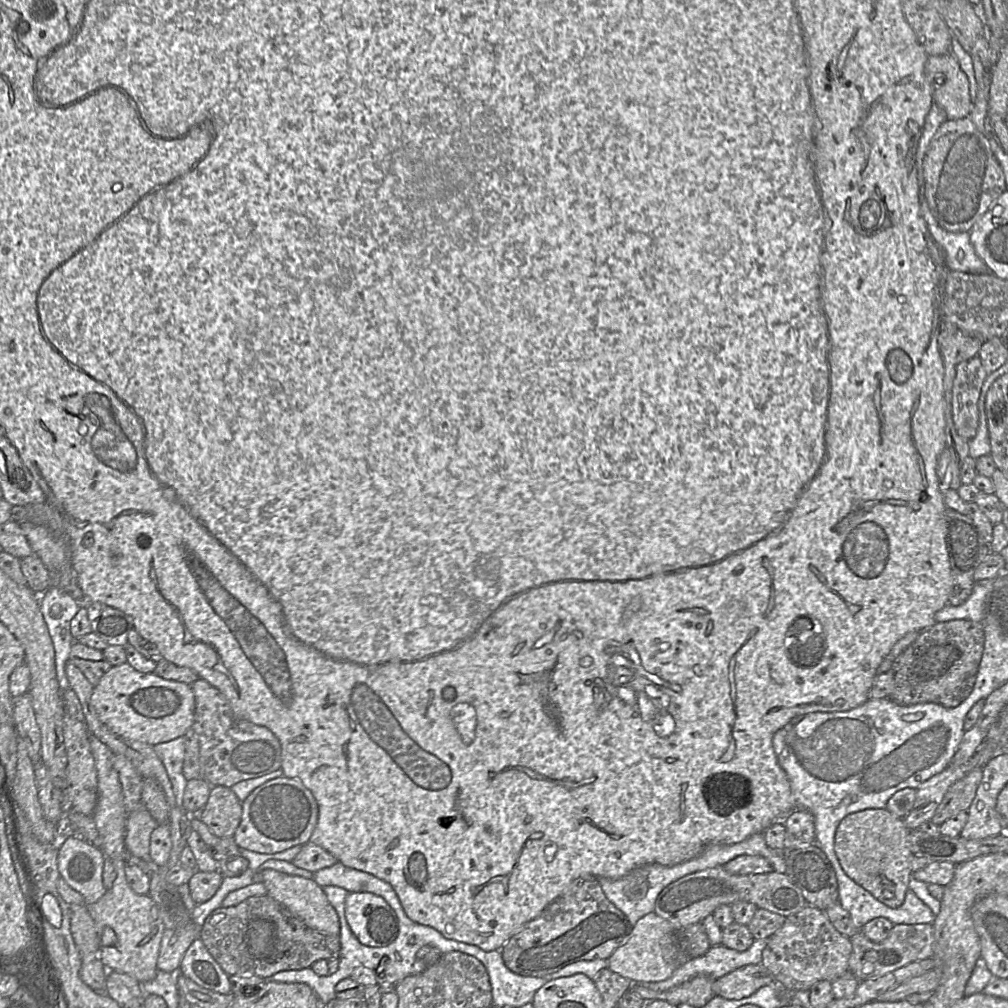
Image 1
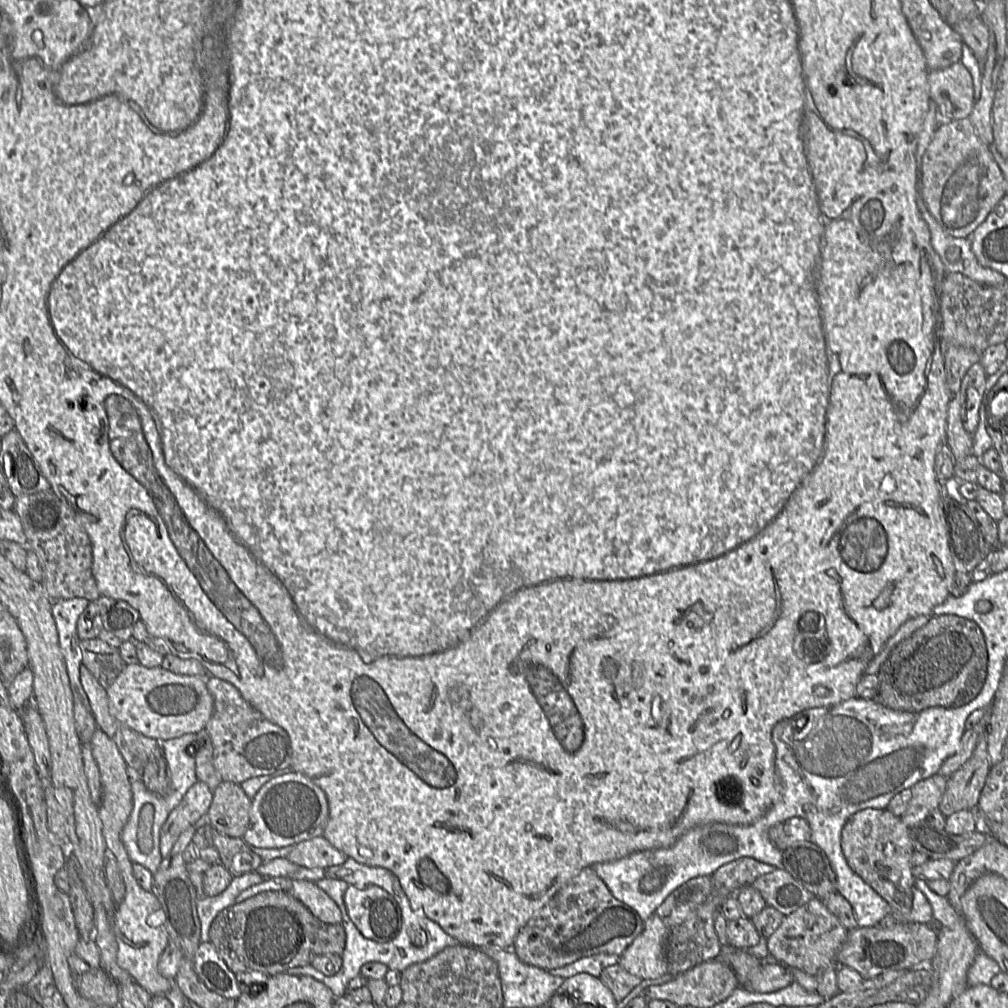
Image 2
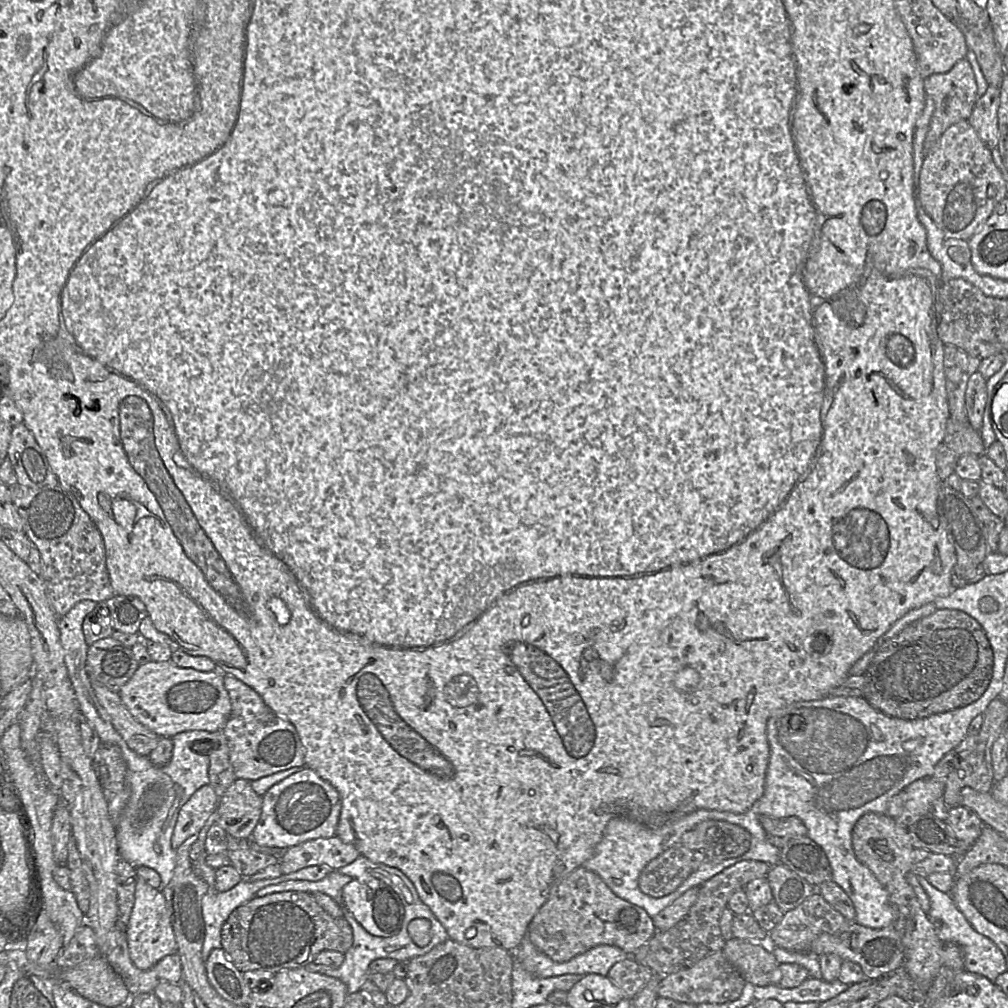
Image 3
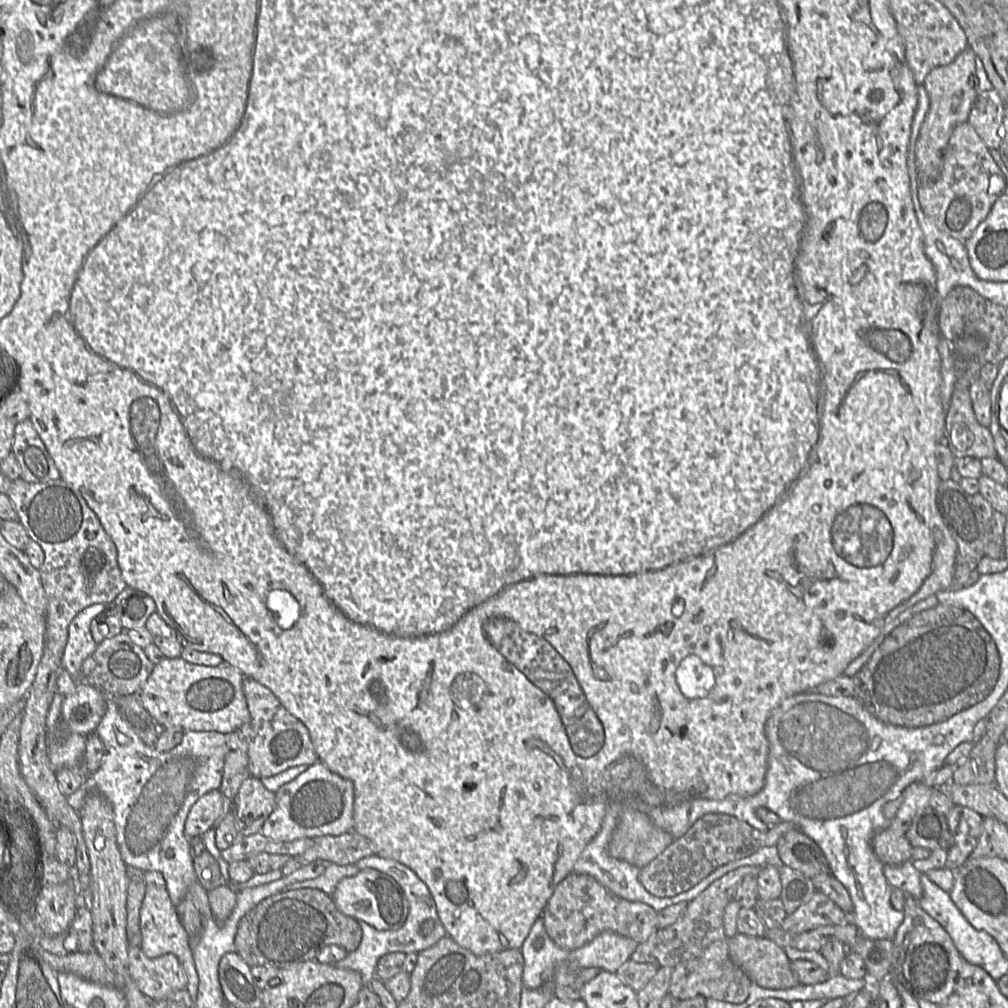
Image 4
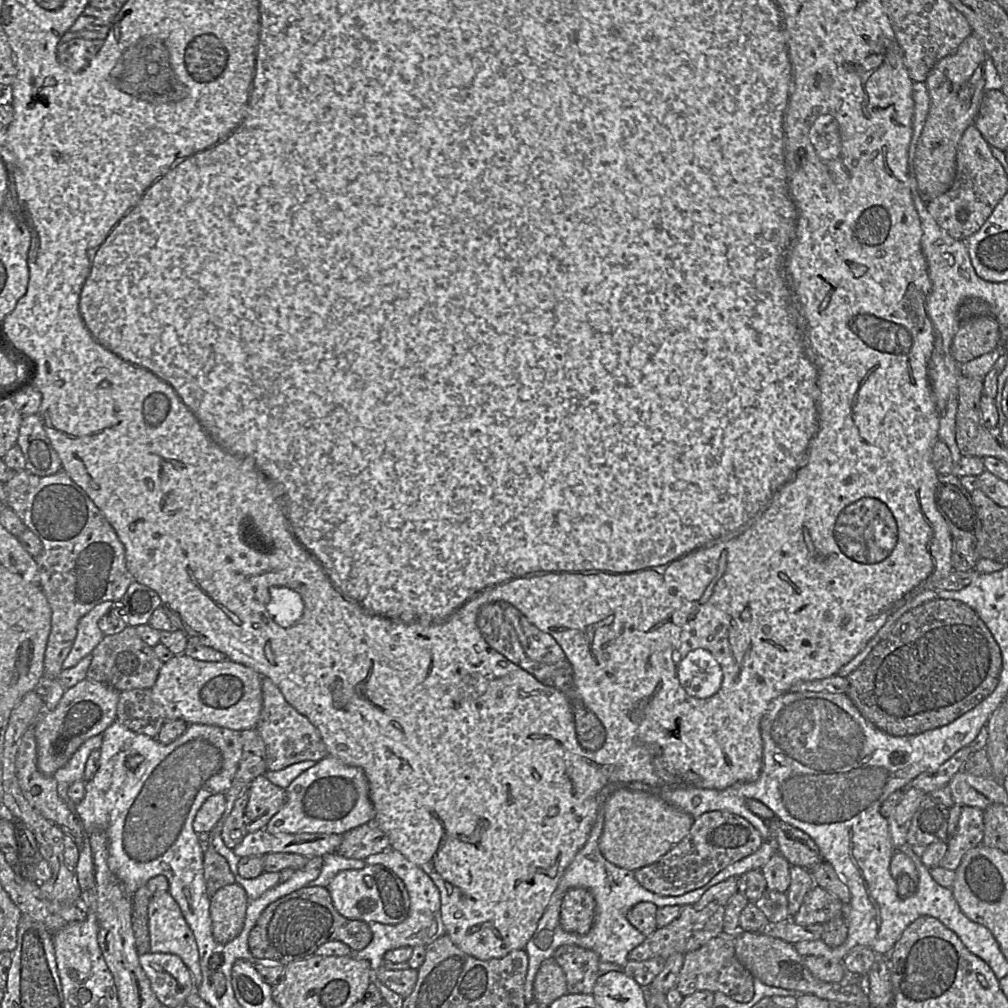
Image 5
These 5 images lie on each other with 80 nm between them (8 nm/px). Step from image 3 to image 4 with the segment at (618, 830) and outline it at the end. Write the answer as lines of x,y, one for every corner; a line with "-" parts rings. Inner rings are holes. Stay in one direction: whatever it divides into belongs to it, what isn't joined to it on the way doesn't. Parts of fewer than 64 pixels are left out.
618,802
613,804
611,807
607,806
607,811
602,821
599,832
582,851
581,855
579,856
579,858
577,859
577,861
573,866
572,872
583,873
594,877
598,882
600,882
602,885
608,888
612,893
621,898
624,898
629,901
636,901
648,904
649,906
653,907
657,912
659,912
670,905
676,904
676,902
695,899
711,883
721,878
722,876
724,876
733,869
733,862
727,863
714,870
712,873
710,873
707,877
705,877
703,880
701,880
698,884
696,884
689,890
681,892
672,897
654,896
653,894
649,893
638,880
638,874
640,871
638,867
626,861
613,858
607,852
607,848
611,836
613,834
613,831
617,825
619,816
620,816
620,804

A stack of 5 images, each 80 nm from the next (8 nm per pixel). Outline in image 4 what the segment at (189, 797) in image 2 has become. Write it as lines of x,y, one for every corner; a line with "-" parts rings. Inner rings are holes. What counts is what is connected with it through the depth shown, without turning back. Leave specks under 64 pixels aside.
212,790
200,797
191,807
187,816
184,833
187,838
201,837
222,811
222,795
219,790

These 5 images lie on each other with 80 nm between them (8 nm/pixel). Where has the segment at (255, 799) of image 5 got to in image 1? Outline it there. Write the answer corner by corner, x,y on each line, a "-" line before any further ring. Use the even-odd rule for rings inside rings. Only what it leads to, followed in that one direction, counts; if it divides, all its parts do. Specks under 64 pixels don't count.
212,786
198,818
219,838
233,837
242,817
242,802
231,788

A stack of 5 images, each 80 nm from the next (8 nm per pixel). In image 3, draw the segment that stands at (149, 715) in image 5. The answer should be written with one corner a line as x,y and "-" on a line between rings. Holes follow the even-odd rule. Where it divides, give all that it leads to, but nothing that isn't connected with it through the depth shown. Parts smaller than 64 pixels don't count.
91,680
90,683
95,698
103,707
110,723
128,747
140,756
149,756
157,746
160,737
132,716
118,693
94,684

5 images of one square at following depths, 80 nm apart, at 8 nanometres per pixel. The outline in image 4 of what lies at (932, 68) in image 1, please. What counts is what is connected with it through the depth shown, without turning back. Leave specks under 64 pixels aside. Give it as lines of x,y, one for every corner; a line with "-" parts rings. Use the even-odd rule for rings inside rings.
967,47
951,63
933,68
923,83
929,95
930,107
916,144
918,184
931,184
938,179
943,168
944,151
954,128
968,122
971,109
979,95
976,57
975,52

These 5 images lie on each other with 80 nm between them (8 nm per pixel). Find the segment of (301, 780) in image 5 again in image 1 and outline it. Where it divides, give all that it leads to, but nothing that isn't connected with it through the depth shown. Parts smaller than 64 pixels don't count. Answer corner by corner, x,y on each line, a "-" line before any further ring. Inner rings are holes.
281,776
257,787
242,801
241,822
232,838
241,849
274,854
309,842
317,820
318,805
312,793
300,780

